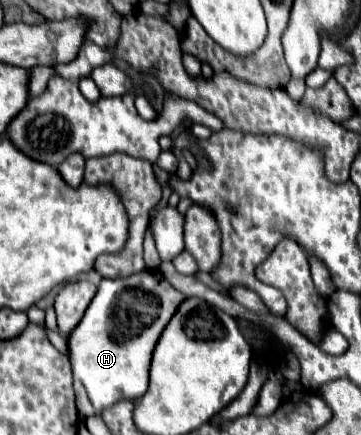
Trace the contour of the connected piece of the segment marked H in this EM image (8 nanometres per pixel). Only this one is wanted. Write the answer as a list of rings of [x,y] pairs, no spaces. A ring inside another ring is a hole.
[[[139,272],[127,278],[103,278],[95,298],[91,300],[85,316],[67,336],[69,360],[73,368],[77,410],[80,416],[89,417],[103,412],[107,406],[113,406],[119,400],[137,400],[147,392],[149,384],[149,364],[151,352],[159,340],[161,330],[183,302],[183,294],[175,290],[167,280],[161,280],[159,272]]]

